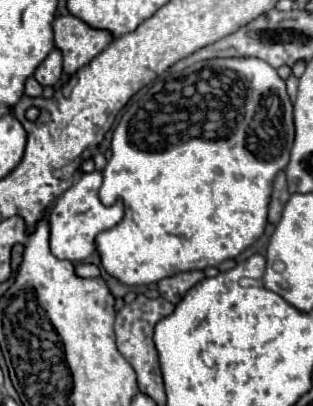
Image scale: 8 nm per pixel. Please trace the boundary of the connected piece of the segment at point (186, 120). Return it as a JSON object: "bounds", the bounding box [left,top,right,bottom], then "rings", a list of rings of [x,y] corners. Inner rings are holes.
{"bounds":[95,58,293,286],"rings":[[[213,58],[205,62],[197,62],[183,72],[165,72],[159,76],[147,90],[139,92],[137,98],[127,106],[121,116],[113,140],[111,140],[111,160],[103,170],[103,186],[99,190],[99,198],[106,205],[112,205],[117,200],[125,206],[123,220],[111,228],[101,232],[95,238],[95,248],[101,258],[101,266],[107,274],[127,286],[147,286],[155,284],[163,278],[175,276],[177,272],[205,270],[209,266],[219,266],[223,260],[235,258],[247,246],[251,246],[265,230],[267,224],[267,204],[271,196],[273,178],[279,170],[283,170],[289,162],[289,150],[293,146],[293,106],[285,92],[285,82],[279,78],[277,70],[259,58]]]}

